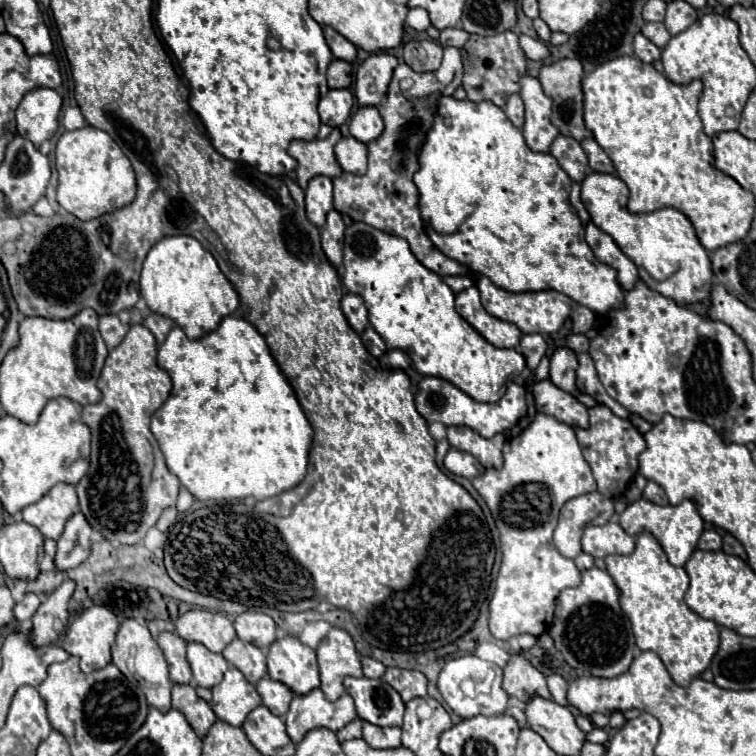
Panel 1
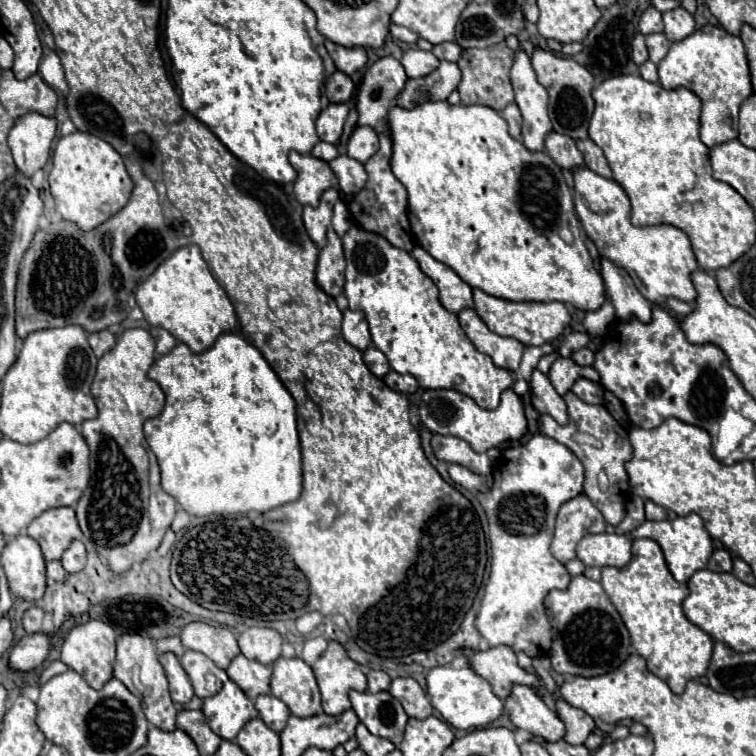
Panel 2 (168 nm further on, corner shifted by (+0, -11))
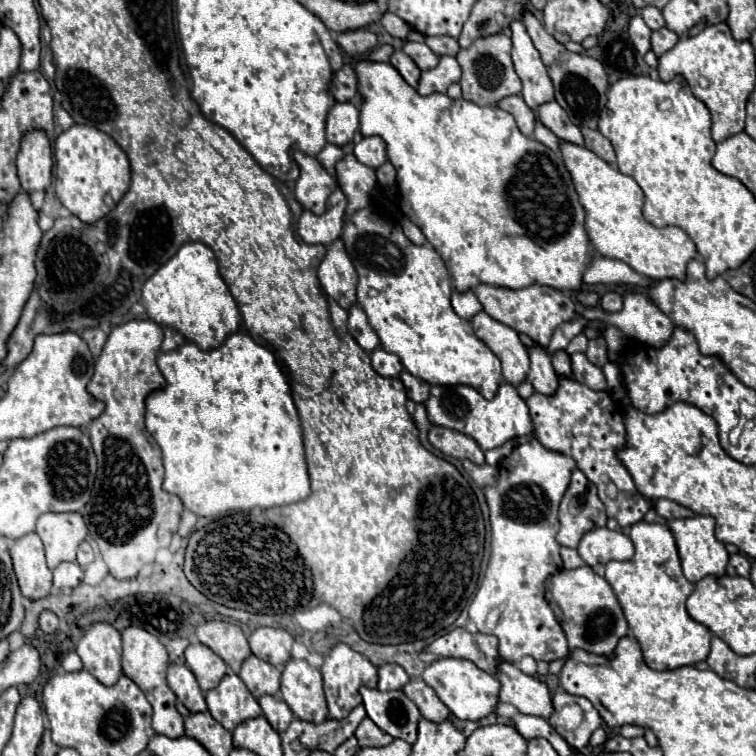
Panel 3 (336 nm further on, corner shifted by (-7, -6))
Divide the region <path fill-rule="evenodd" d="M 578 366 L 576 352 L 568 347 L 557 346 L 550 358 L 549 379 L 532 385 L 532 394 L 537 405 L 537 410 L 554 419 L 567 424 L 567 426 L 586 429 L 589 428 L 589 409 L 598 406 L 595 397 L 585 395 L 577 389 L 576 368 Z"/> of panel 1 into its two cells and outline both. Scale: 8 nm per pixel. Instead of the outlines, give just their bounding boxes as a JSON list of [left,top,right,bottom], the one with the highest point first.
[[549,346,598,409],[532,380,589,428]]

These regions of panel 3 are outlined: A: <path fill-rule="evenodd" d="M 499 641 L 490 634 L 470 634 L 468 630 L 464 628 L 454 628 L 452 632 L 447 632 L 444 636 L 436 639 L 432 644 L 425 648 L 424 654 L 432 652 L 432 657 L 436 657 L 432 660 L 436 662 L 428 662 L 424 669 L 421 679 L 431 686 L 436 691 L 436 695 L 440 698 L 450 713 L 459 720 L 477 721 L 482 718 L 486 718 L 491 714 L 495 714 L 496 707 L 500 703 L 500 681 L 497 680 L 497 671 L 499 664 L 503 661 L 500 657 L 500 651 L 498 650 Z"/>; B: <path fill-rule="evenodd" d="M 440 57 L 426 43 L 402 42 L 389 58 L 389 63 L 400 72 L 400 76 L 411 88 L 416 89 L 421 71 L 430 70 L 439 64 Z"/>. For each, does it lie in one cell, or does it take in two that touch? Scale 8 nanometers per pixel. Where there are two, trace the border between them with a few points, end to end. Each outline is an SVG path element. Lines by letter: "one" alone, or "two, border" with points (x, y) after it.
A: two, border (436, 658), (450, 656), (469, 659), (481, 669), (496, 677)
B: two, border (401, 46), (402, 50), (421, 70)

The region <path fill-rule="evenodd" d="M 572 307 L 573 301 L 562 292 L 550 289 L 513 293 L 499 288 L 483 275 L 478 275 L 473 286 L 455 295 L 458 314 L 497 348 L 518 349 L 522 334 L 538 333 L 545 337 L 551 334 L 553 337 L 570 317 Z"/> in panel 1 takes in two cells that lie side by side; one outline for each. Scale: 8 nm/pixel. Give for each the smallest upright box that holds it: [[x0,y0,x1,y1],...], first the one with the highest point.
[[475,275,573,337],[455,284,521,349]]

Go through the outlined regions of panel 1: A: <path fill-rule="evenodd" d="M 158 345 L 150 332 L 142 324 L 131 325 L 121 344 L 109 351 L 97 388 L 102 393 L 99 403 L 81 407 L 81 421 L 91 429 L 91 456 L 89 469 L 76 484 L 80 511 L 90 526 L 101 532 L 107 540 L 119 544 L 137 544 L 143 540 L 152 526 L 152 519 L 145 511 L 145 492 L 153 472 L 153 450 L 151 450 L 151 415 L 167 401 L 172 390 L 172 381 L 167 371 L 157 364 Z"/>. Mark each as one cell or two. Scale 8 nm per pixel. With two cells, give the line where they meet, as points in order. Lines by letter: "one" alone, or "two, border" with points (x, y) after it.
A: one

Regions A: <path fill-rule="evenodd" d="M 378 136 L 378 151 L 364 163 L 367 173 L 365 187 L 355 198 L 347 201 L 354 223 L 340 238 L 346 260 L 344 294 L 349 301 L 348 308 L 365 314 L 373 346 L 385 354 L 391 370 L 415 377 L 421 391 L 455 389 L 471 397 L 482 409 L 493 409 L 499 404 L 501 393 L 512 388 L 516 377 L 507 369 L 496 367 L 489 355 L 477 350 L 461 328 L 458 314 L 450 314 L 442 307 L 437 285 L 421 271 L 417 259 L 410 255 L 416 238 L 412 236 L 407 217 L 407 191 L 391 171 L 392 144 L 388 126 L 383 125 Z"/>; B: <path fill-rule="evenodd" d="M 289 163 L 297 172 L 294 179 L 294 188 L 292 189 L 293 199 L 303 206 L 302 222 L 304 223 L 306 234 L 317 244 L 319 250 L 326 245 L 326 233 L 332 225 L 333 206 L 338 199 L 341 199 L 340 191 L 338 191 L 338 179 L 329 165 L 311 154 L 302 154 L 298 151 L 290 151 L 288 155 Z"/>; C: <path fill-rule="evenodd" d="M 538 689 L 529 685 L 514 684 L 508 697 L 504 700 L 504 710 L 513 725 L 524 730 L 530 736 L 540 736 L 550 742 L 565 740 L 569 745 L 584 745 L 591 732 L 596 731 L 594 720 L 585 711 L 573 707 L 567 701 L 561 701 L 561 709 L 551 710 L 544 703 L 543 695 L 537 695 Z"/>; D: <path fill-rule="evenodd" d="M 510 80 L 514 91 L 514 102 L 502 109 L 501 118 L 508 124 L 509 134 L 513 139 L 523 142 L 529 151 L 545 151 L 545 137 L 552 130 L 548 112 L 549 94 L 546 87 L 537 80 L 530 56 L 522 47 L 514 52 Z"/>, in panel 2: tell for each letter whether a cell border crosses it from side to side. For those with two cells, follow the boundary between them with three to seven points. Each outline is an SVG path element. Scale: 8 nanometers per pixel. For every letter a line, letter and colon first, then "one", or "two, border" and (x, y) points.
A: two, border (354, 223), (384, 236), (393, 245), (409, 252)
B: two, border (337, 188), (329, 188), (320, 197), (316, 206), (309, 204), (303, 206)
C: two, border (556, 711), (558, 718), (564, 725), (563, 739)
D: two, border (514, 101), (521, 115), (522, 141)

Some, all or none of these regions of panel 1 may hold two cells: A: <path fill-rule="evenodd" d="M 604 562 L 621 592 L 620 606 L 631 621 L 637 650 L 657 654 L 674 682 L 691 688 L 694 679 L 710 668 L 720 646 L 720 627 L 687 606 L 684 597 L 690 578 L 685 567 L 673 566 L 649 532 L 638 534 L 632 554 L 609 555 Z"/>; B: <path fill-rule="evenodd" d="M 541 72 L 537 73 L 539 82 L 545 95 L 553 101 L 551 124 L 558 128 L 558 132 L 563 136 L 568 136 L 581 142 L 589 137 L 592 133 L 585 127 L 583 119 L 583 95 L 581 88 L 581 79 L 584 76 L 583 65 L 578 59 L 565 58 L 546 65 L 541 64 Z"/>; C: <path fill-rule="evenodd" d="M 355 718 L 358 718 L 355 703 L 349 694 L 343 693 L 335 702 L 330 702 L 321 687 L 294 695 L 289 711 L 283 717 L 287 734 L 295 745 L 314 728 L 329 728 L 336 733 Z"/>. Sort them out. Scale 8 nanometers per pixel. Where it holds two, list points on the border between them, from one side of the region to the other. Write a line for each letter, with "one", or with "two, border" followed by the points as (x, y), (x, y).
A: one
B: one
C: one

